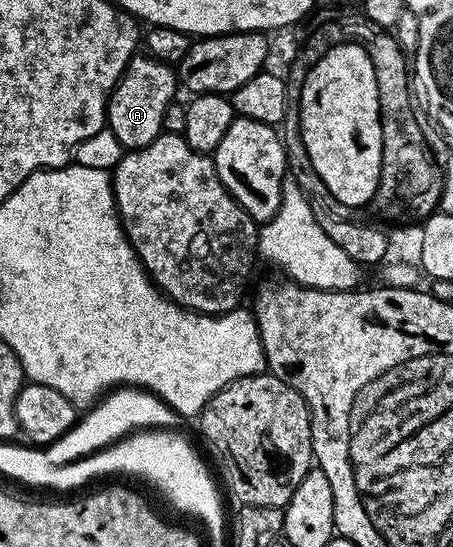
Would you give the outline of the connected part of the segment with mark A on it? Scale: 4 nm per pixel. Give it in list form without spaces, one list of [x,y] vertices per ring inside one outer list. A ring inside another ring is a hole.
[[[137,53],[132,56],[128,63],[128,68],[124,71],[124,76],[116,83],[116,88],[112,91],[112,96],[108,98],[108,122],[106,127],[113,131],[122,147],[125,149],[135,149],[150,145],[164,131],[164,118],[166,109],[177,98],[178,75],[169,64],[160,59],[153,59],[144,53]]]

